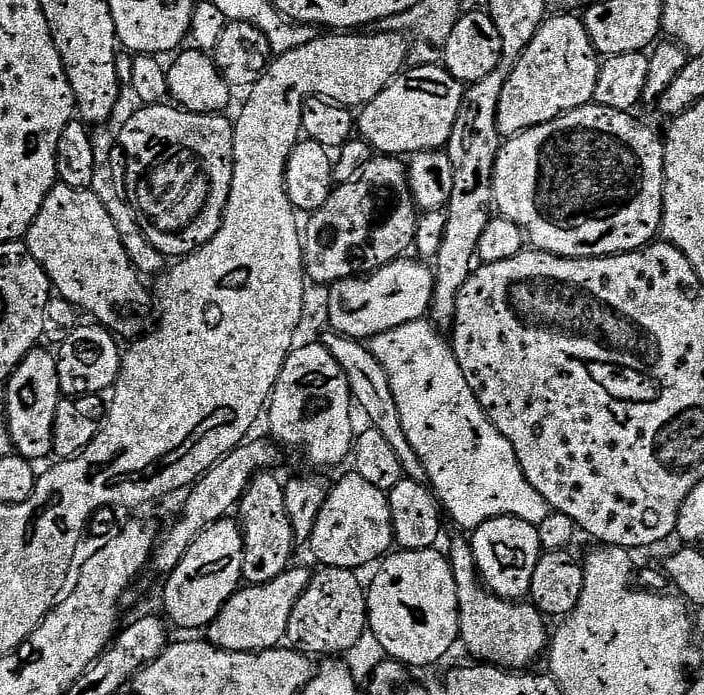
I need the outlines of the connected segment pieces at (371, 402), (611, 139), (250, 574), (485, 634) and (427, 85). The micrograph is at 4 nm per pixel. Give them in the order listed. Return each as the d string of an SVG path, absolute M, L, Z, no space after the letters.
M331 330L325 331L325 333L325 336L322 337L324 348L330 350L330 354L334 354L338 366L342 366L342 370L350 382L353 401L358 405L359 411L360 408L364 411L364 416L368 419L367 423L378 429L382 438L386 438L386 442L390 442L394 454L398 454L398 462L407 479L427 481L426 470L422 466L418 454L414 454L414 446L410 446L410 438L406 438L406 430L402 430L402 418L398 418L398 402L394 402L394 390L390 390L390 378L386 374L382 362L378 362L378 358L374 358L371 347L367 343L351 340L350 337L342 336L339 332Z
M593 102L591 104L583 104L581 108L576 108L573 112L566 112L556 120L546 122L542 126L534 126L522 134L505 139L496 159L494 170L494 204L498 209L499 215L512 223L516 223L526 235L527 243L533 249L548 252L551 256L566 256L569 260L593 260L596 256L623 256L626 252L638 252L641 248L647 248L649 244L653 243L661 235L664 227L664 140L661 137L656 137L646 125L639 124L634 117L635 115L632 112L619 112L613 108L607 108L606 106Z
M257 473L238 505L245 537L243 579L251 585L272 581L284 572L291 565L290 558L293 550L296 550L293 527L290 525L289 514L286 513L284 484L272 474L274 473Z
M467 539L456 540L452 544L450 551L452 561L452 573L454 582L458 586L458 602L460 603L460 640L468 647L469 657L485 664L495 664L497 668L505 670L524 670L536 659L545 655L550 644L550 628L546 625L545 617L541 616L539 610L532 607L528 602L513 602L505 600L502 596L497 596L495 592L489 590L482 583L474 562L471 543Z
M443 66L409 67L359 109L359 135L361 132L365 142L377 148L377 153L397 158L443 149L454 130L458 110L464 101L464 89L465 85L454 79Z

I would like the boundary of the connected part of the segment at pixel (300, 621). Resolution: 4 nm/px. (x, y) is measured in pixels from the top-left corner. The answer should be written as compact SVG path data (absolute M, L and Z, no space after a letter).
M321 567L319 571L306 586L302 598L298 598L290 614L286 637L287 643L295 651L312 658L348 652L369 631L368 598L365 585L360 585L360 580L356 577L359 575L350 568Z

